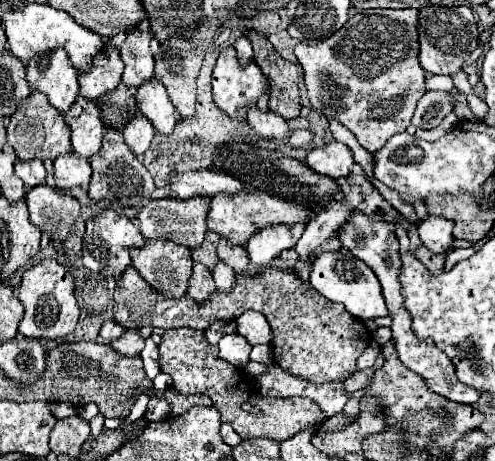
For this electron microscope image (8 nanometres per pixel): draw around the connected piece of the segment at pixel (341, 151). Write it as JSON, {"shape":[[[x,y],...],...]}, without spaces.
{"shape":[[[327,142],[321,148],[313,148],[305,156],[305,164],[323,176],[329,176],[333,180],[347,178],[350,174],[350,168],[354,165],[354,160],[349,148],[339,142]]]}

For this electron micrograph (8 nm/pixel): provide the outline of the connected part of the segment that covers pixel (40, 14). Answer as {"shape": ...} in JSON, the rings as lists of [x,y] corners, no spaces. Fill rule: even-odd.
{"shape":[[[25,4],[23,8],[13,8],[1,14],[1,26],[5,30],[5,36],[9,38],[9,50],[23,62],[31,58],[43,60],[47,64],[47,52],[55,48],[65,48],[69,54],[71,64],[77,70],[91,68],[93,56],[97,56],[103,50],[103,38],[95,32],[85,32],[85,28],[77,26],[71,16],[67,16],[63,10],[55,10],[49,4]]]}

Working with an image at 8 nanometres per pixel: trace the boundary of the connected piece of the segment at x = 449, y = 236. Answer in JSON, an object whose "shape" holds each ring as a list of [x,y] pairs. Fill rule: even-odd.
{"shape":[[[431,216],[429,220],[419,224],[421,242],[435,254],[443,254],[453,238],[453,222],[443,216]]]}

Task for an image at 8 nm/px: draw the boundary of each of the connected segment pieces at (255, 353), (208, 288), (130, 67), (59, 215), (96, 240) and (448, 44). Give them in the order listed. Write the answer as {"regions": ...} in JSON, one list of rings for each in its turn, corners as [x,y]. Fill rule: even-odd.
{"regions":[[[[269,344],[254,346],[250,354],[250,360],[252,361],[263,362],[263,364],[273,362],[273,358],[271,358],[271,346]]],[[[195,264],[193,266],[193,274],[191,274],[191,280],[189,280],[187,292],[189,292],[189,296],[193,296],[199,302],[207,300],[215,292],[213,276],[203,264]]],[[[139,28],[127,32],[125,42],[121,44],[121,60],[125,64],[123,80],[129,86],[141,86],[147,78],[153,78],[153,54],[149,48],[151,34]]],[[[47,184],[33,186],[27,196],[29,216],[35,226],[41,228],[53,242],[61,242],[69,236],[73,222],[79,216],[79,202]]],[[[105,208],[95,218],[87,220],[85,236],[83,236],[83,264],[97,274],[103,276],[121,276],[125,268],[131,264],[129,250],[133,246],[143,246],[145,238],[141,236],[139,228],[133,220],[129,220],[125,214],[115,212],[113,208]]],[[[423,6],[419,8],[419,64],[431,74],[455,74],[463,70],[463,60],[477,48],[479,32],[469,6]]]]}

